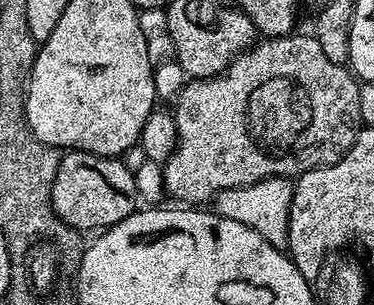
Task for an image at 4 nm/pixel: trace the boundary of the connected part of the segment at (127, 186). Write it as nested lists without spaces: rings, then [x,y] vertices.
[[[67,151],[56,170],[56,182],[52,182],[54,213],[68,227],[83,234],[111,228],[113,224],[128,218],[139,207],[140,197],[131,165],[121,164],[122,162],[113,156]]]

